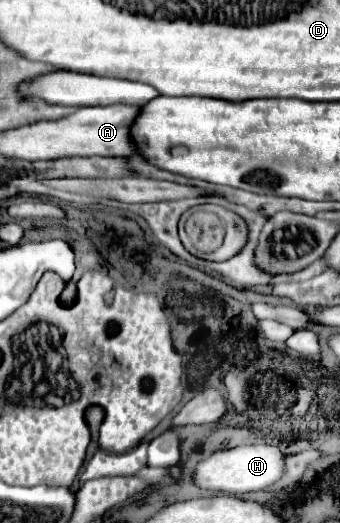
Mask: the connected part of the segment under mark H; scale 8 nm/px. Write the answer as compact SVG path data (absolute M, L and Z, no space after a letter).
M254 444L254 446L236 446L230 450L214 452L210 458L198 464L194 480L200 488L206 490L226 492L226 494L246 494L272 486L284 474L286 474L286 454L274 444Z

